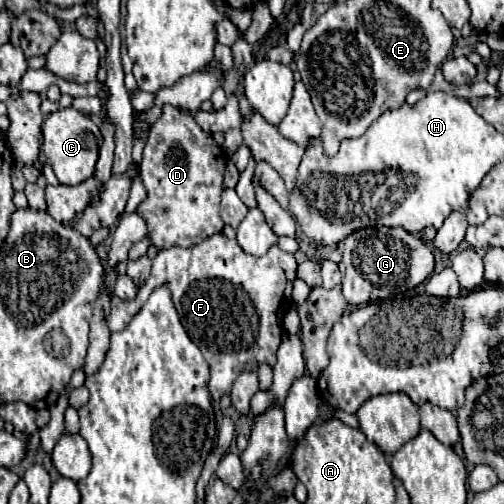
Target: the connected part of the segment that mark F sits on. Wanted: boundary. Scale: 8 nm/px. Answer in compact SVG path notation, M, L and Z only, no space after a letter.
M215 234L191 248L171 246L161 250L153 258L151 276L145 286L147 290L153 290L165 282L169 284L183 328L187 330L189 338L197 344L197 348L203 352L205 360L209 362L211 368L209 392L213 400L219 400L223 394L229 394L235 378L243 370L251 370L253 364L263 364L263 362L275 364L277 344L281 342L283 336L283 312L289 308L285 292L291 292L295 270L297 270L295 256L283 252L277 244L271 246L265 256L255 258L251 254L245 254L237 244L237 240L229 240L225 234Z

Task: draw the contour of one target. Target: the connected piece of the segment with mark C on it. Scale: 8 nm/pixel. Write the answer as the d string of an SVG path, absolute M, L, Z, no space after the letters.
M75 108L57 110L49 114L47 120L43 122L43 146L41 148L61 184L75 186L93 176L95 162L99 158L99 146L97 146L97 138L93 130L97 130L97 126L91 122L91 118L81 114Z

